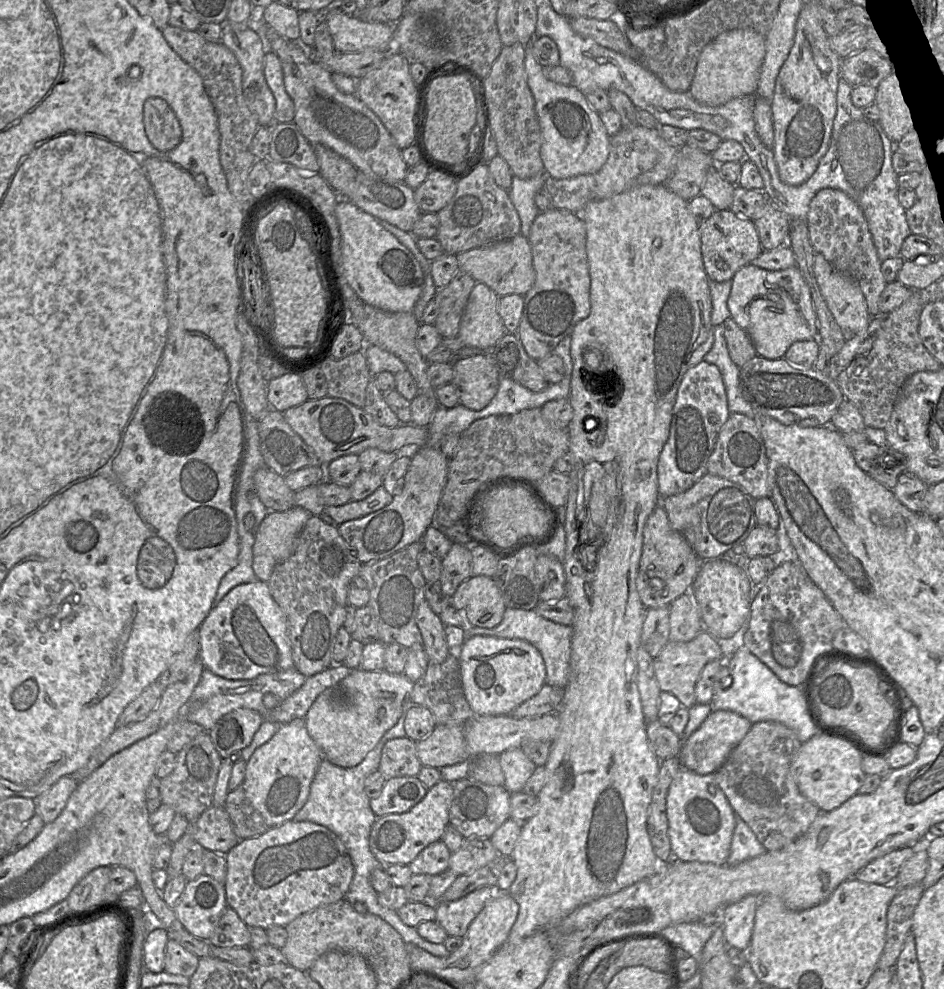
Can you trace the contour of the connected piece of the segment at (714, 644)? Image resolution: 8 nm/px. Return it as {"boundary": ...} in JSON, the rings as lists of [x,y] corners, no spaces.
{"boundary":[[[701,631],[689,642],[668,641],[653,659],[654,673],[660,690],[673,694],[684,708],[691,708],[696,704],[695,685],[701,671],[708,662],[721,659],[722,656],[718,640],[707,631]]]}

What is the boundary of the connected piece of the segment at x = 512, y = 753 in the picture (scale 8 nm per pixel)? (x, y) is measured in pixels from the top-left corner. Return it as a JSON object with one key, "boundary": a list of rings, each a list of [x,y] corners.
{"boundary":[[[521,748],[509,749],[503,752],[499,759],[505,776],[504,787],[510,793],[521,792],[534,773],[536,765]]]}

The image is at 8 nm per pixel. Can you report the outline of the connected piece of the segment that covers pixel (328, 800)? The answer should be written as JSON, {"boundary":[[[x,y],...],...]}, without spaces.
{"boundary":[[[407,711],[402,713],[395,726],[382,736],[375,748],[355,767],[340,767],[323,758],[311,783],[306,803],[295,814],[292,820],[310,821],[323,825],[333,831],[341,839],[354,866],[354,876],[346,894],[346,900],[352,905],[355,902],[362,902],[366,906],[368,913],[381,917],[393,926],[405,943],[415,944],[435,956],[446,957],[451,952],[447,950],[443,943],[437,944],[425,940],[418,934],[416,927],[409,926],[401,920],[397,911],[381,905],[378,901],[378,893],[370,883],[372,871],[380,866],[387,865],[382,864],[370,849],[370,833],[378,817],[371,809],[370,798],[365,792],[364,783],[371,773],[379,769],[384,745],[391,739],[403,738],[406,736],[404,727],[406,715]]]}

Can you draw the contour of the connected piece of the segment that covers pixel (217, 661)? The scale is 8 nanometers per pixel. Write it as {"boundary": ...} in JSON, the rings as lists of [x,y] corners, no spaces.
{"boundary":[[[267,582],[240,584],[216,604],[198,628],[199,659],[205,669],[230,680],[253,679],[260,674],[277,673],[295,668],[283,611],[273,599]]]}

